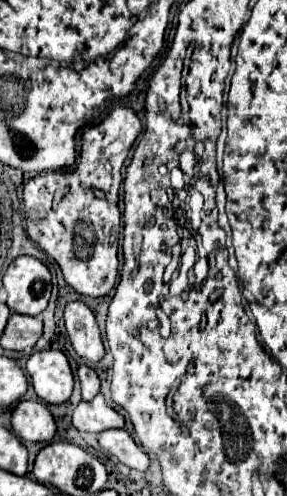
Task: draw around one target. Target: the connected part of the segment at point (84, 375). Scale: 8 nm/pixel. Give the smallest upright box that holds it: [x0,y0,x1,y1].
[78,365,100,401]

